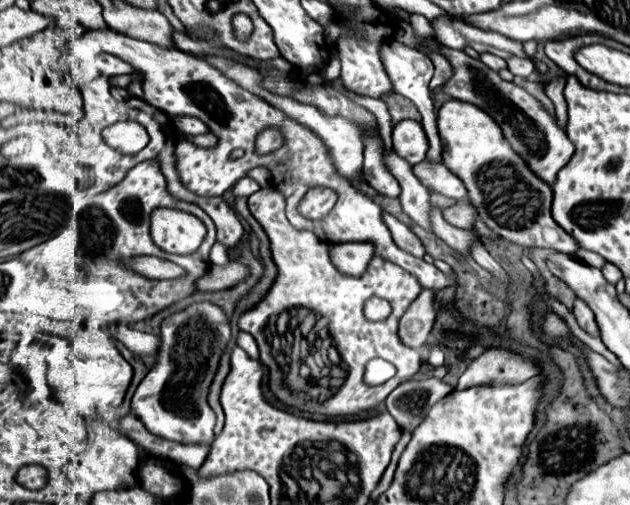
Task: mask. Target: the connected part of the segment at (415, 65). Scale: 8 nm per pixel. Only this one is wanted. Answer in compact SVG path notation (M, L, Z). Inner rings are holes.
M387 40L381 46L381 62L385 66L385 72L393 84L393 90L405 98L409 98L421 112L423 120L423 130L429 138L429 152L427 152L427 160L441 160L441 142L439 142L439 134L437 134L437 124L435 124L435 108L433 108L433 100L429 96L429 82L433 78L433 62L423 56L421 52L413 50L413 48L405 48L403 44L399 44L397 40Z

